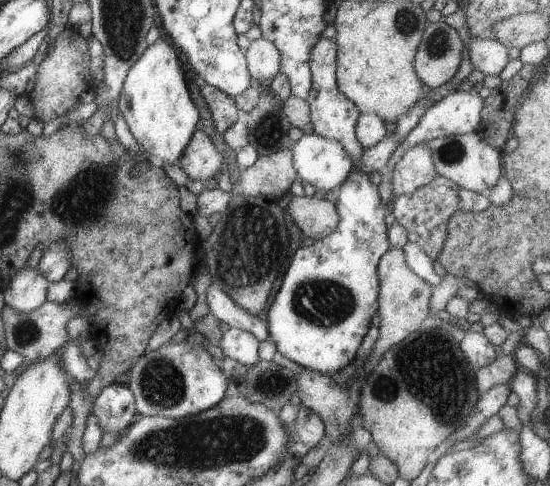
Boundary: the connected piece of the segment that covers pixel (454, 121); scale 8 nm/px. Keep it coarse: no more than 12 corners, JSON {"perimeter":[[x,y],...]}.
{"perimeter":[[454,91],[434,103],[395,148],[377,191],[393,200],[390,175],[423,140],[474,132],[483,101]]}

